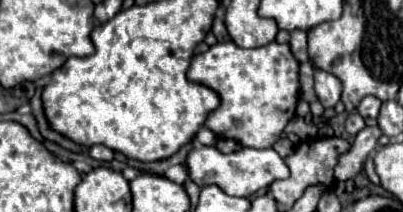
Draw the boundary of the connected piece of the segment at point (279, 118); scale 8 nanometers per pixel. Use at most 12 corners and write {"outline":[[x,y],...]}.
{"outline":[[276,41],[216,43],[188,79],[220,105],[204,127],[256,149],[294,117],[298,61]]}

